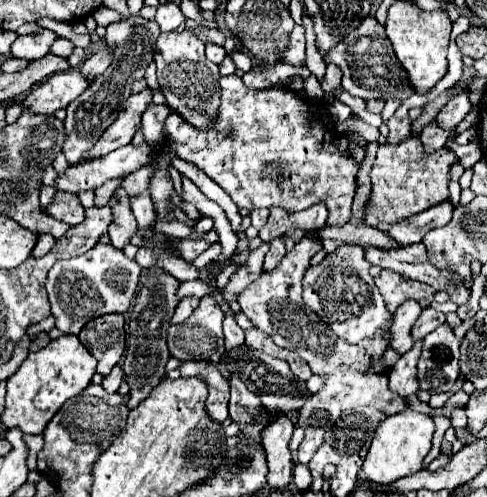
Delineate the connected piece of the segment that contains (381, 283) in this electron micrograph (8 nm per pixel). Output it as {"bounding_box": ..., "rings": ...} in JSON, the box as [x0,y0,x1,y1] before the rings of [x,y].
{"bounding_box":[375,270,435,314],"rings":[[[383,270],[379,276],[375,276],[375,286],[385,296],[385,304],[391,314],[407,298],[421,302],[421,300],[429,300],[435,294],[435,290],[429,288],[425,282],[403,278],[401,274],[395,274],[393,270]]]}

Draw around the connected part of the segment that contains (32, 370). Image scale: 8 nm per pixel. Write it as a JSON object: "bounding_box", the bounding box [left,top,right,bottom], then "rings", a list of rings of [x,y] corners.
{"bounding_box":[1,334,95,434],"rings":[[[65,334],[51,340],[45,350],[29,352],[21,368],[7,380],[7,398],[1,422],[7,428],[17,426],[25,434],[43,434],[47,422],[55,416],[63,402],[77,396],[91,382],[95,368],[95,358],[87,352],[75,334]]]}

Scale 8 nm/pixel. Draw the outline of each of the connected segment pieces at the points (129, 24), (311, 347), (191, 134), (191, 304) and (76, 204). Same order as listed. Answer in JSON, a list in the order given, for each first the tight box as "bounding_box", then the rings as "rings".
[{"bounding_box":[63,14,161,164],"rings":[[[141,14],[129,16],[127,20],[113,22],[107,26],[105,40],[107,40],[107,46],[111,46],[111,52],[115,54],[111,66],[79,98],[75,98],[75,102],[71,102],[65,108],[67,118],[65,118],[63,154],[71,164],[79,162],[83,154],[91,150],[91,146],[95,146],[95,142],[99,140],[99,134],[103,134],[103,130],[107,130],[107,126],[115,122],[115,114],[119,114],[125,102],[125,96],[127,98],[131,96],[133,82],[137,78],[143,78],[147,66],[153,62],[153,46],[159,34],[161,34],[159,24],[153,20],[145,20]]]},{"bounding_box":[237,228,405,460],"rings":[[[317,228],[307,230],[301,242],[295,244],[293,252],[289,252],[283,262],[273,272],[263,272],[259,280],[255,280],[247,290],[243,290],[237,298],[243,314],[265,334],[269,334],[277,346],[297,352],[315,374],[325,374],[325,388],[319,390],[311,402],[303,406],[299,412],[297,426],[305,430],[305,438],[299,446],[299,460],[311,460],[317,448],[323,444],[323,436],[339,414],[347,408],[355,406],[375,406],[383,410],[387,416],[405,410],[405,400],[393,394],[387,388],[389,368],[383,364],[381,356],[387,348],[379,330],[371,340],[361,340],[359,344],[347,344],[329,330],[327,324],[319,320],[319,316],[303,302],[303,274],[309,266],[309,258],[323,250],[323,242],[317,236]]]},{"bounding_box":[165,76,359,224],"rings":[[[237,76],[221,78],[221,88],[223,98],[211,130],[195,130],[195,126],[183,122],[181,114],[169,114],[165,122],[169,156],[177,154],[199,166],[239,208],[279,206],[287,212],[299,212],[323,200],[329,208],[327,224],[345,224],[351,216],[359,166],[351,156],[337,152],[335,122],[325,106],[315,104],[313,108],[293,90],[245,88]]]},{"bounding_box":[171,298,199,324],"rings":[[[183,298],[183,300],[179,302],[179,306],[175,308],[175,314],[173,314],[173,318],[171,318],[171,324],[183,322],[183,320],[197,308],[197,304],[199,304],[199,298]]]},{"bounding_box":[47,190,85,226],"rings":[[[61,190],[53,196],[53,202],[47,208],[47,212],[53,218],[57,218],[69,226],[77,226],[85,218],[85,208],[81,206],[79,196],[71,194],[71,192],[61,192]]]}]

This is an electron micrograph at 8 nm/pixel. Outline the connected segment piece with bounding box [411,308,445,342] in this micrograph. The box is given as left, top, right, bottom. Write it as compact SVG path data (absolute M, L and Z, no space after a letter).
M425 308L425 310L421 312L421 316L417 318L415 326L411 328L411 338L413 338L413 342L423 340L425 334L433 332L433 330L435 330L437 326L441 326L443 322L445 322L445 314L443 314L443 312L437 312L437 310L433 310L433 308Z

